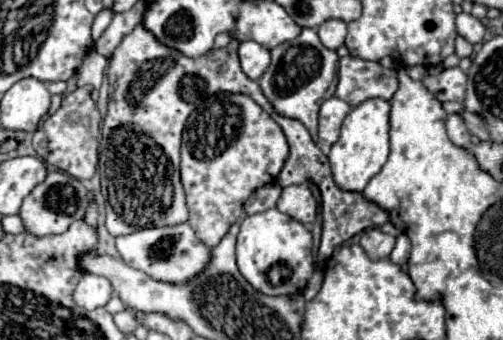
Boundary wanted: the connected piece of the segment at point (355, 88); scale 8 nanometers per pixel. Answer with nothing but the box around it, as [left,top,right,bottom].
[336,55,398,107]

